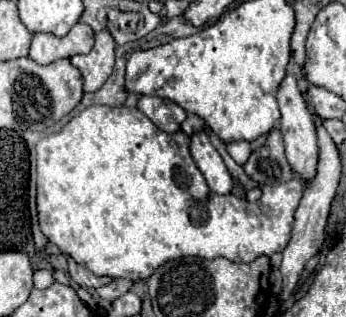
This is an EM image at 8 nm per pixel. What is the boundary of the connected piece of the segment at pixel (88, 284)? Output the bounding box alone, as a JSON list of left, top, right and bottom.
[69,260,111,288]

